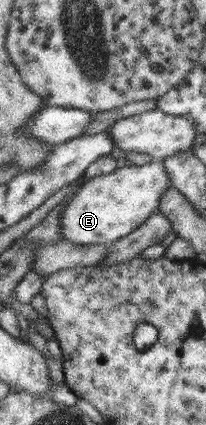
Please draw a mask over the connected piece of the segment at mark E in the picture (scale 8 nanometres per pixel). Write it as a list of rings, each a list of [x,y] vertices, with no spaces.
[[[153,160],[143,165],[118,167],[117,170],[106,175],[91,177],[85,180],[80,189],[69,199],[60,212],[60,232],[65,240],[80,245],[110,244],[117,239],[127,236],[150,214],[158,212],[161,195],[173,187],[162,161]]]

